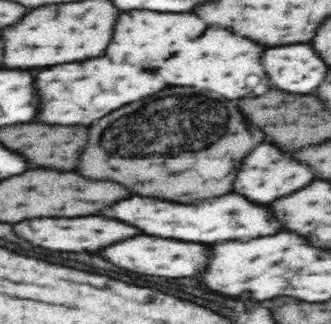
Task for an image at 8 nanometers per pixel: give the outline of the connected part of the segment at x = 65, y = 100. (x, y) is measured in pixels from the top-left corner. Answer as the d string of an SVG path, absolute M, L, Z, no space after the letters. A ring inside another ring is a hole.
M93 58L85 62L73 62L63 66L51 66L37 72L37 88L43 98L43 112L39 118L51 124L85 124L103 118L103 114L111 114L111 110L119 110L119 106L127 106L127 102L137 102L147 96L153 96L157 90L157 82L161 80L157 74L131 70L131 66L123 66L123 62L115 62L111 58Z

